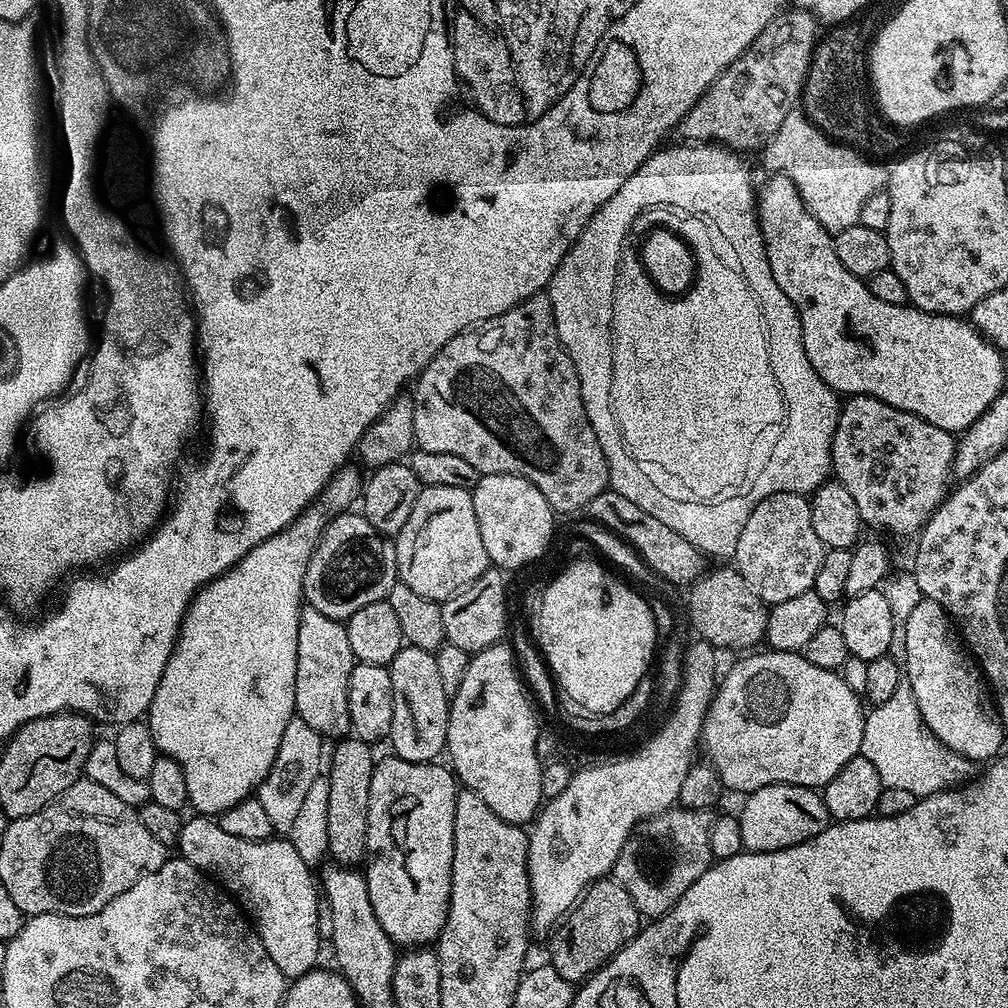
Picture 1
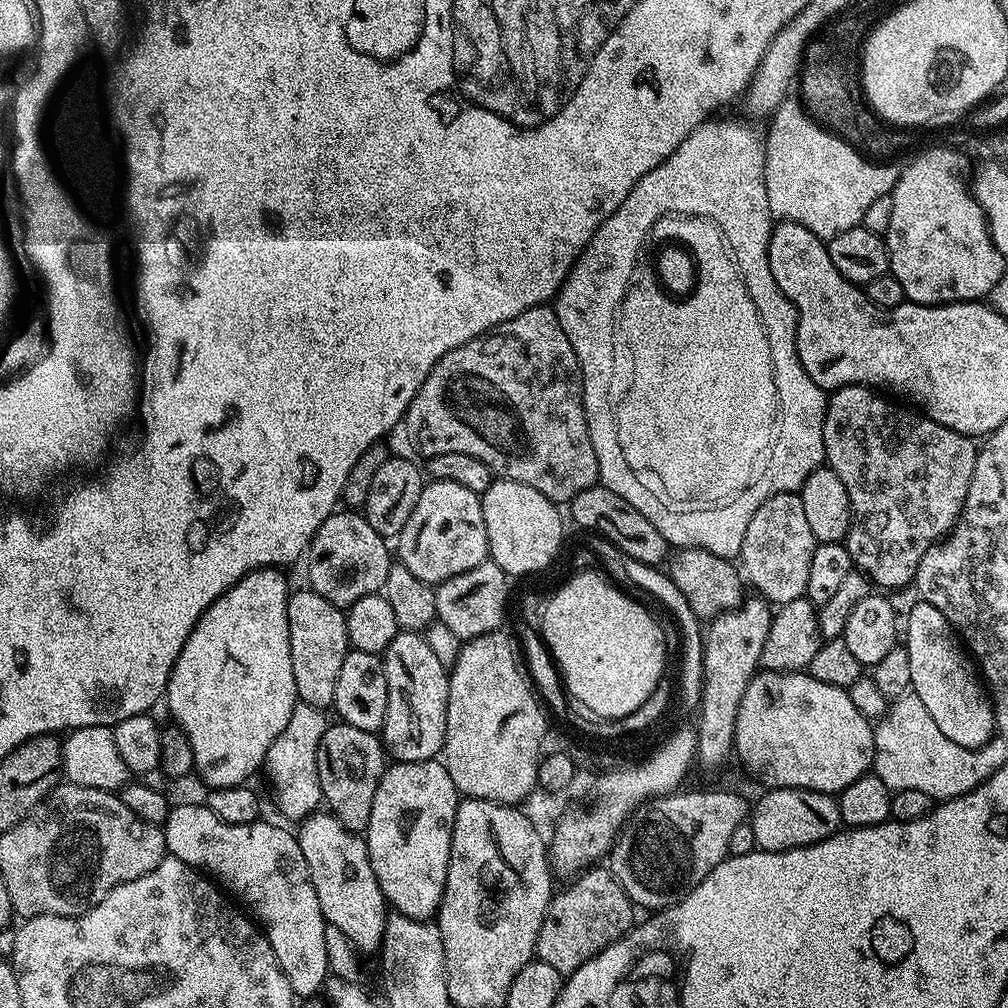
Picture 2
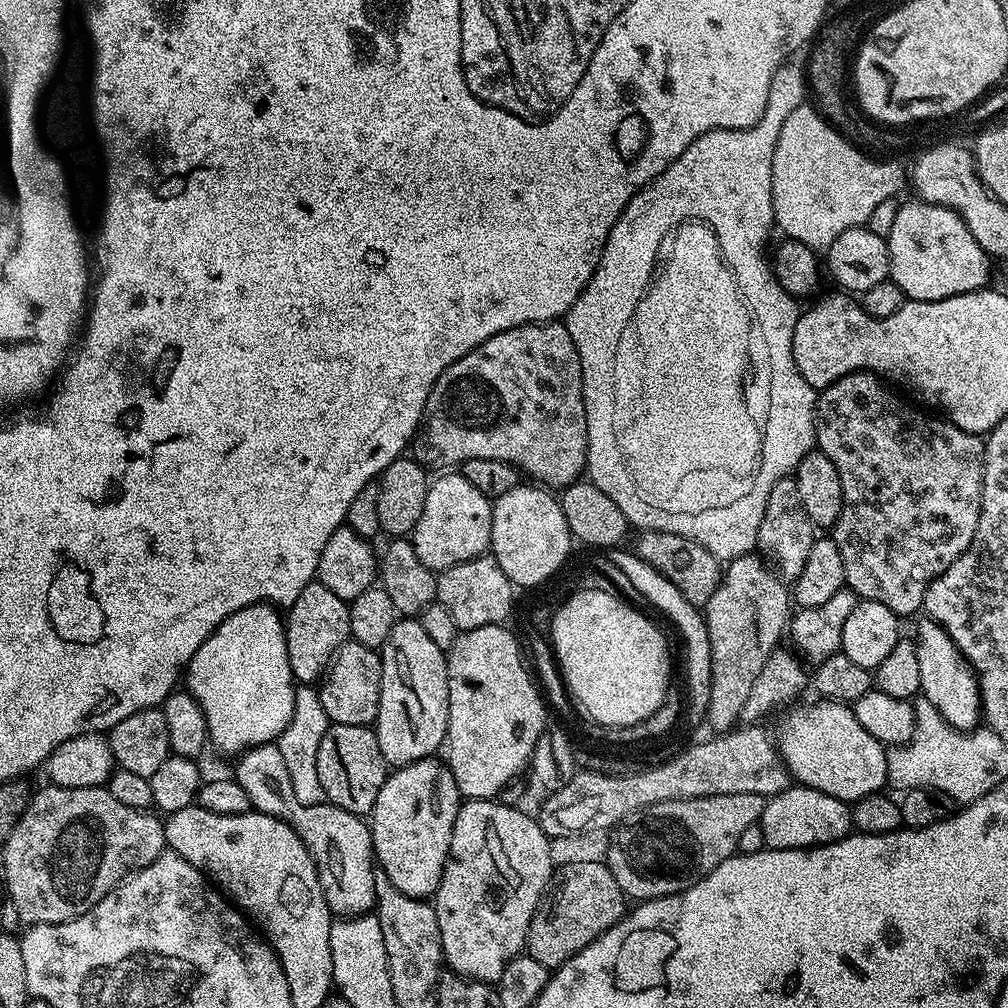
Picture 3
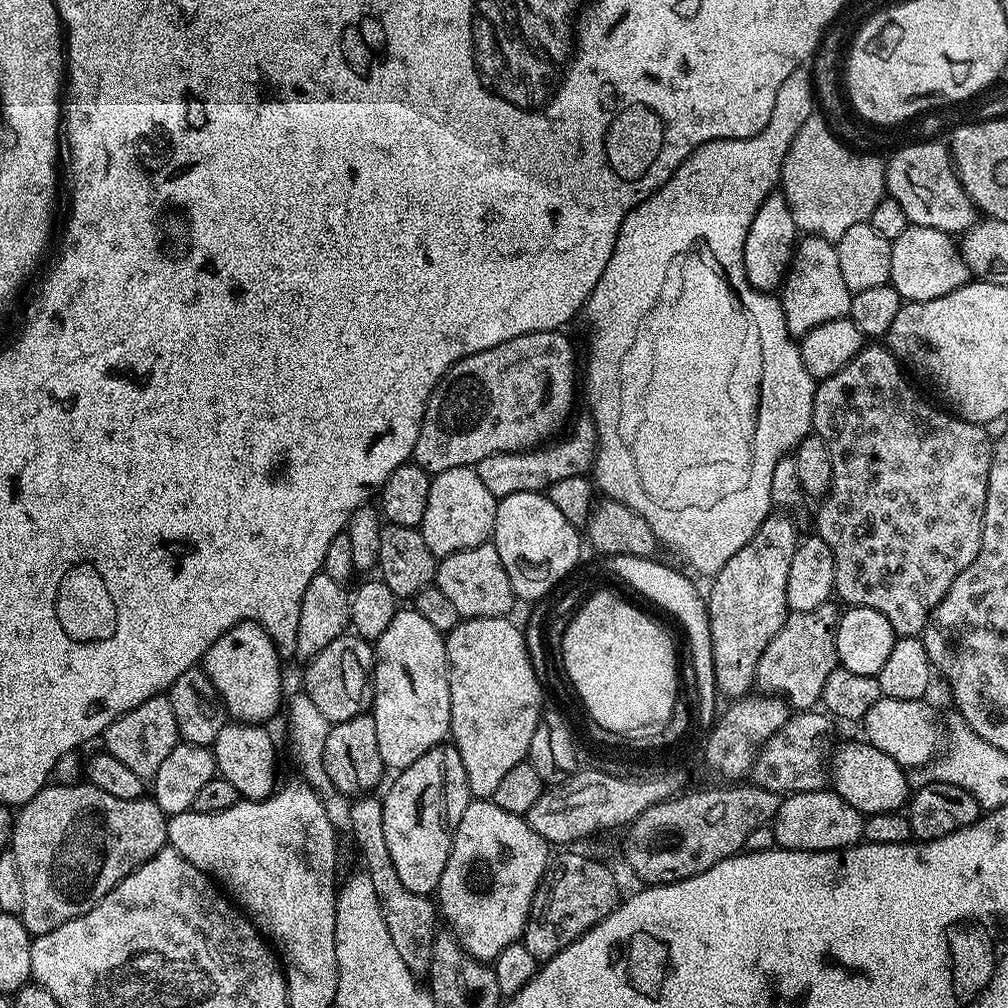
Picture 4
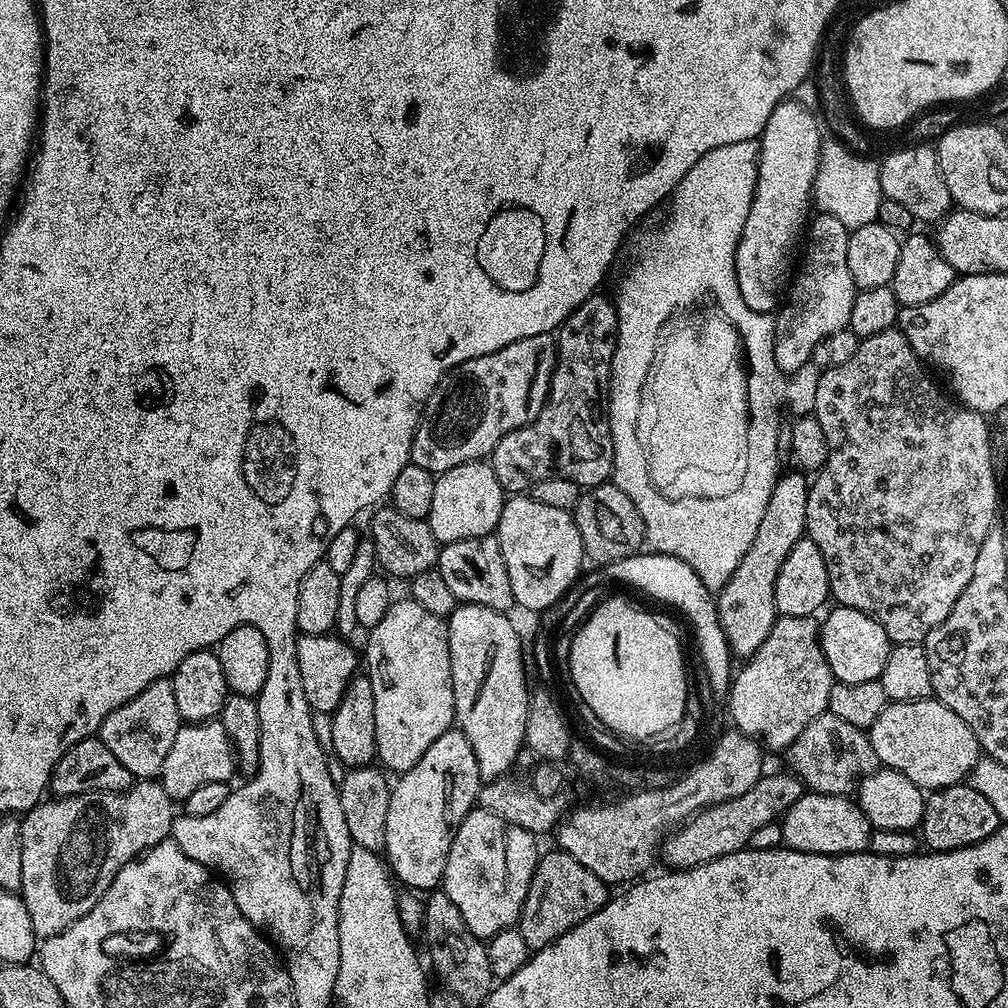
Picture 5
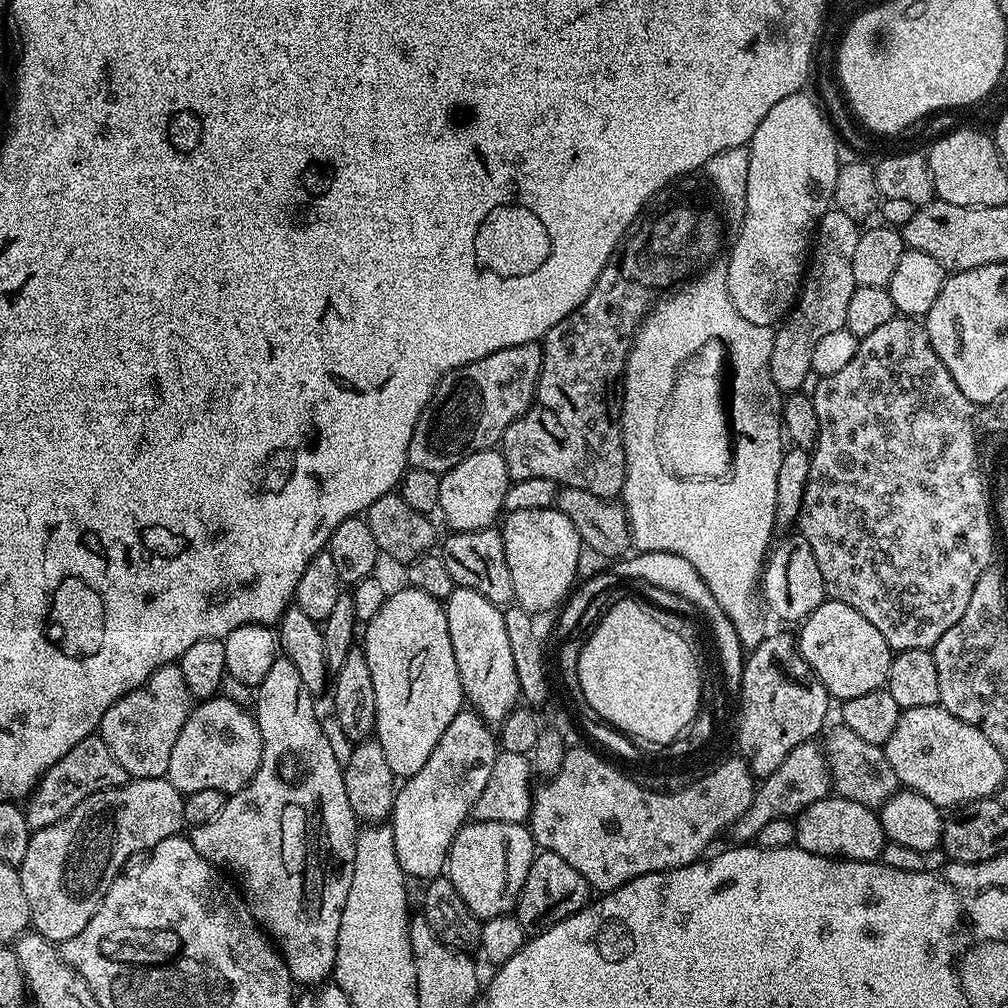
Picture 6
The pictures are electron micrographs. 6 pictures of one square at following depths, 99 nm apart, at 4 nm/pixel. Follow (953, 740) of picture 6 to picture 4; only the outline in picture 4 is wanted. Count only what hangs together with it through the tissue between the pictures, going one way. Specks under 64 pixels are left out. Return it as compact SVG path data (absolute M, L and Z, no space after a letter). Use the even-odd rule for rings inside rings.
M881 696L870 710L866 710L862 727L867 743L873 744L882 754L890 754L905 770L915 770L932 763L942 748L942 720L936 717L927 699L903 700Z

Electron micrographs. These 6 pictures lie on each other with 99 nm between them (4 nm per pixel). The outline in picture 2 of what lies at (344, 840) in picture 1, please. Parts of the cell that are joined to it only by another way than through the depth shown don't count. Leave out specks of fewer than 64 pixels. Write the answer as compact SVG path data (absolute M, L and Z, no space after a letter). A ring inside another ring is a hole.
M343 722L329 723L326 734L322 734L322 742L318 742L318 782L322 786L323 803L327 811L336 816L338 822L346 826L346 830L357 834L367 833L370 810L374 810L374 794L378 790L378 782L384 776L385 767L386 749L377 733L358 730L358 726Z

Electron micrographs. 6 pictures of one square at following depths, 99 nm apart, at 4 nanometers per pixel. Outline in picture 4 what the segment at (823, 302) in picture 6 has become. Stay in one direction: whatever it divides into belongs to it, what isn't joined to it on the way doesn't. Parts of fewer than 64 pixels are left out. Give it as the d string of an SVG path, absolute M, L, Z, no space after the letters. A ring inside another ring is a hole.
M820 236L801 237L793 251L792 263L781 285L779 297L787 329L794 338L802 338L828 321L847 317L852 293L843 281L835 243Z

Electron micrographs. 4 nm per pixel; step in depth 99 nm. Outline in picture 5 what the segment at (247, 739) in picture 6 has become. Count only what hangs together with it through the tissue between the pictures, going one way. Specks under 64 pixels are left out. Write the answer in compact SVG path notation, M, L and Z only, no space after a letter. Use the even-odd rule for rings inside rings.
M219 719L206 720L202 724L185 723L178 730L178 738L174 742L174 746L170 750L170 754L166 754L166 762L164 763L164 771L162 773L162 783L166 794L174 802L182 802L194 790L198 790L198 786L206 786L206 782L228 782L231 781L232 771L237 771L236 751L232 748L230 738L226 734L223 725Z

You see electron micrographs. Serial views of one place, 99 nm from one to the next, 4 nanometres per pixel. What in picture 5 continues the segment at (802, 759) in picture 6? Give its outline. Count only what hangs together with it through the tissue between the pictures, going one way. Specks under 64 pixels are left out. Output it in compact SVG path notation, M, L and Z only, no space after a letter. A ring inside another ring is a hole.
M769 771L758 782L754 782L746 794L738 794L738 798L704 808L679 828L672 829L662 841L662 860L668 863L665 865L672 870L693 868L714 862L726 854L744 851L751 836L760 827L777 823L790 810L790 806L794 806L794 802L805 795L806 789L800 777L791 771L783 771Z

